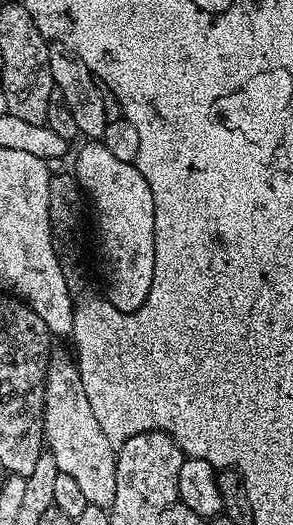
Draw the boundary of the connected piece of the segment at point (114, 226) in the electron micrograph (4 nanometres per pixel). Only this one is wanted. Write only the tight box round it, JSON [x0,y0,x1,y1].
[77,142,155,312]

